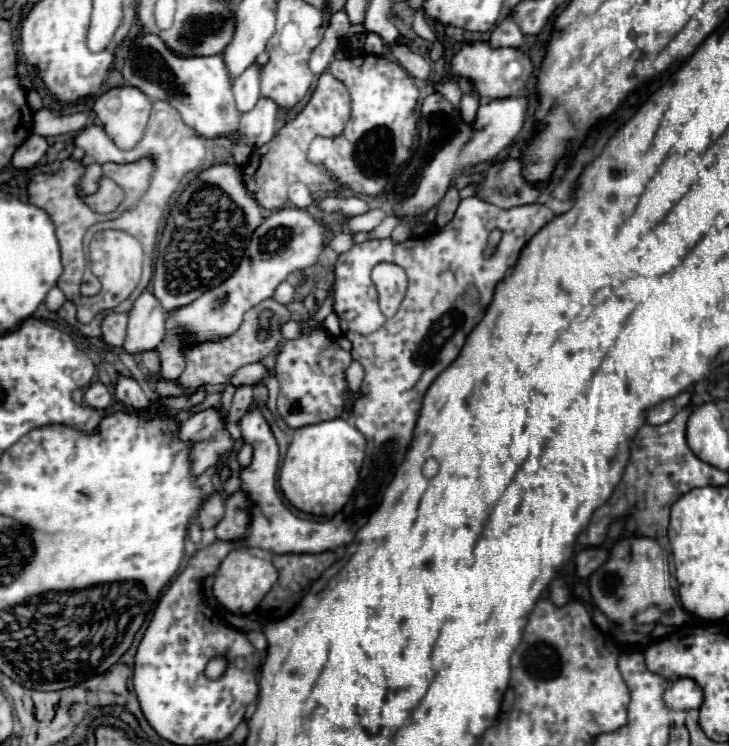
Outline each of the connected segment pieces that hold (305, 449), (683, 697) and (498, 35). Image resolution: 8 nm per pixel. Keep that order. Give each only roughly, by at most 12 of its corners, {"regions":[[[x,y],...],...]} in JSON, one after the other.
{"regions":[[[343,418],[295,430],[279,488],[301,512],[337,514],[365,438]],[[679,678],[663,700],[671,710],[701,706],[703,690],[695,680]],[[505,18],[489,38],[491,48],[519,48],[523,34]]]}

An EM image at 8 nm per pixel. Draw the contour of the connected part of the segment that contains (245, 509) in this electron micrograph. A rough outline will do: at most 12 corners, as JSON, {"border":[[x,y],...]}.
{"border":[[229,496],[225,516],[215,526],[219,540],[247,534],[249,502]]}

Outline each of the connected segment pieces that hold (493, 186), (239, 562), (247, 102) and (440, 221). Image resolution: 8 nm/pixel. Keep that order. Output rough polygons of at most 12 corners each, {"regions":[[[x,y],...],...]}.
{"regions":[[[521,160],[491,164],[475,196],[503,210],[535,204],[541,190]],[[231,550],[213,594],[229,612],[251,614],[277,582],[269,560]],[[249,66],[235,80],[233,96],[241,114],[261,96],[259,68]],[[457,188],[445,194],[437,208],[435,228],[445,228],[453,220],[459,202]]]}

